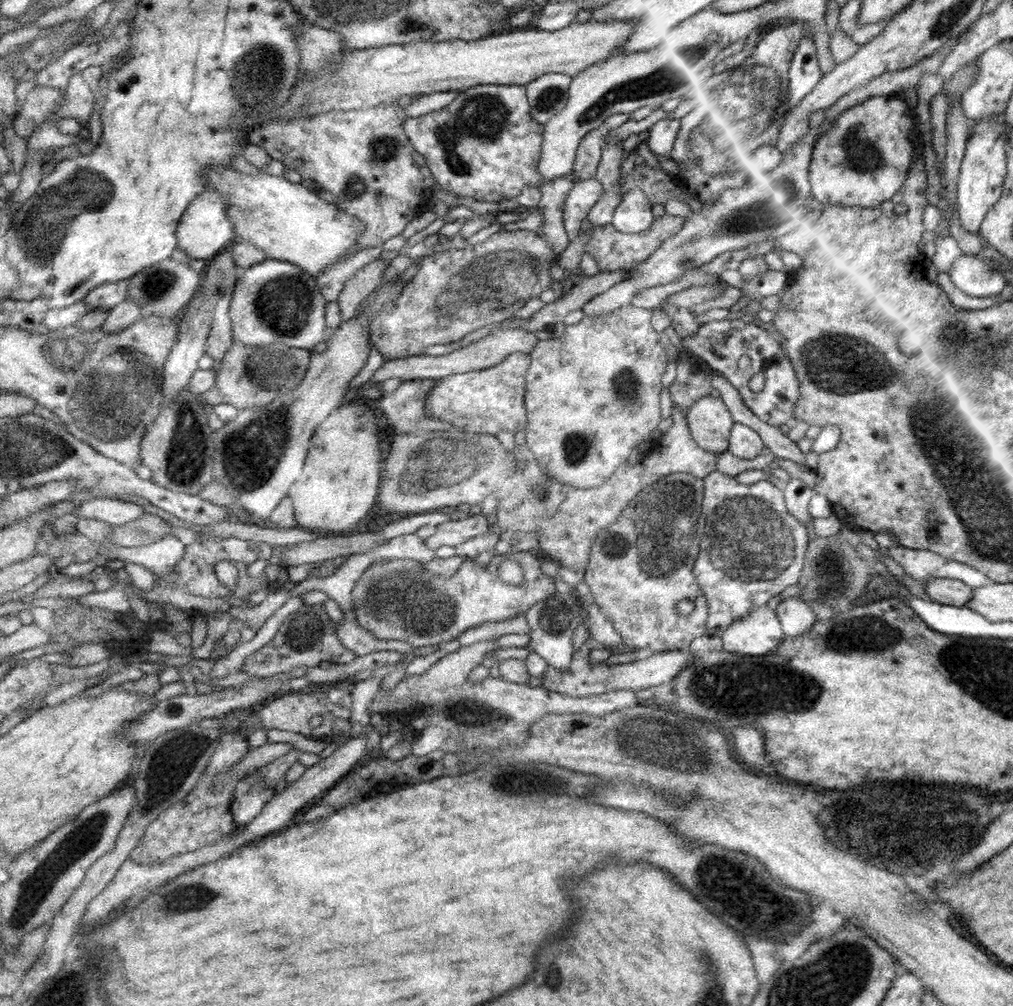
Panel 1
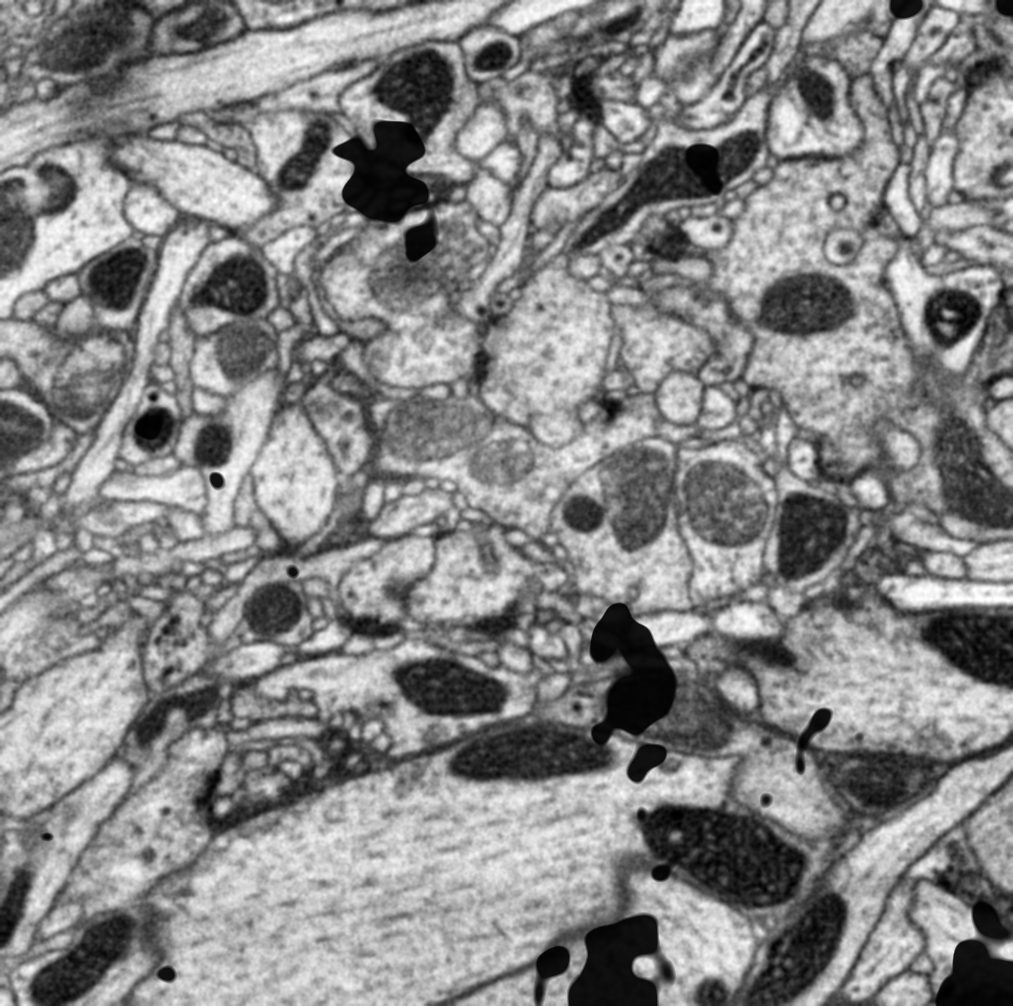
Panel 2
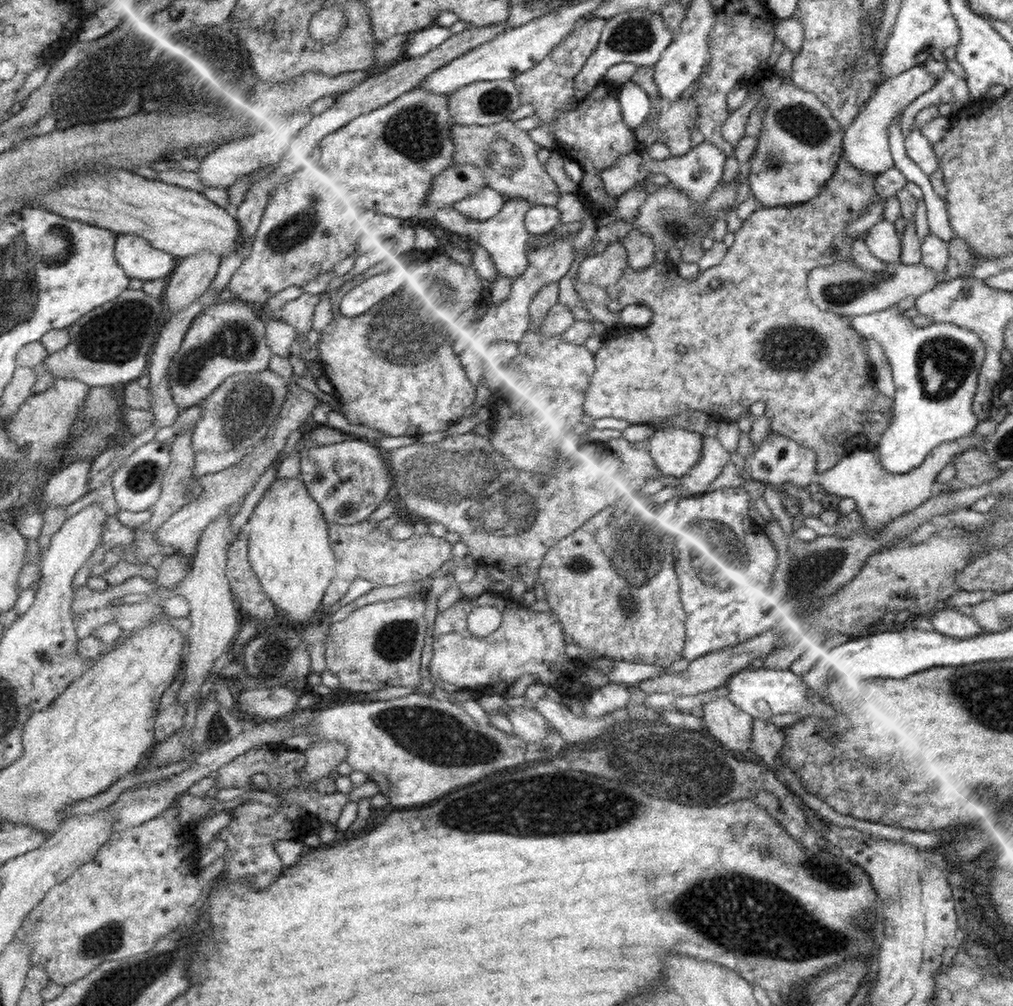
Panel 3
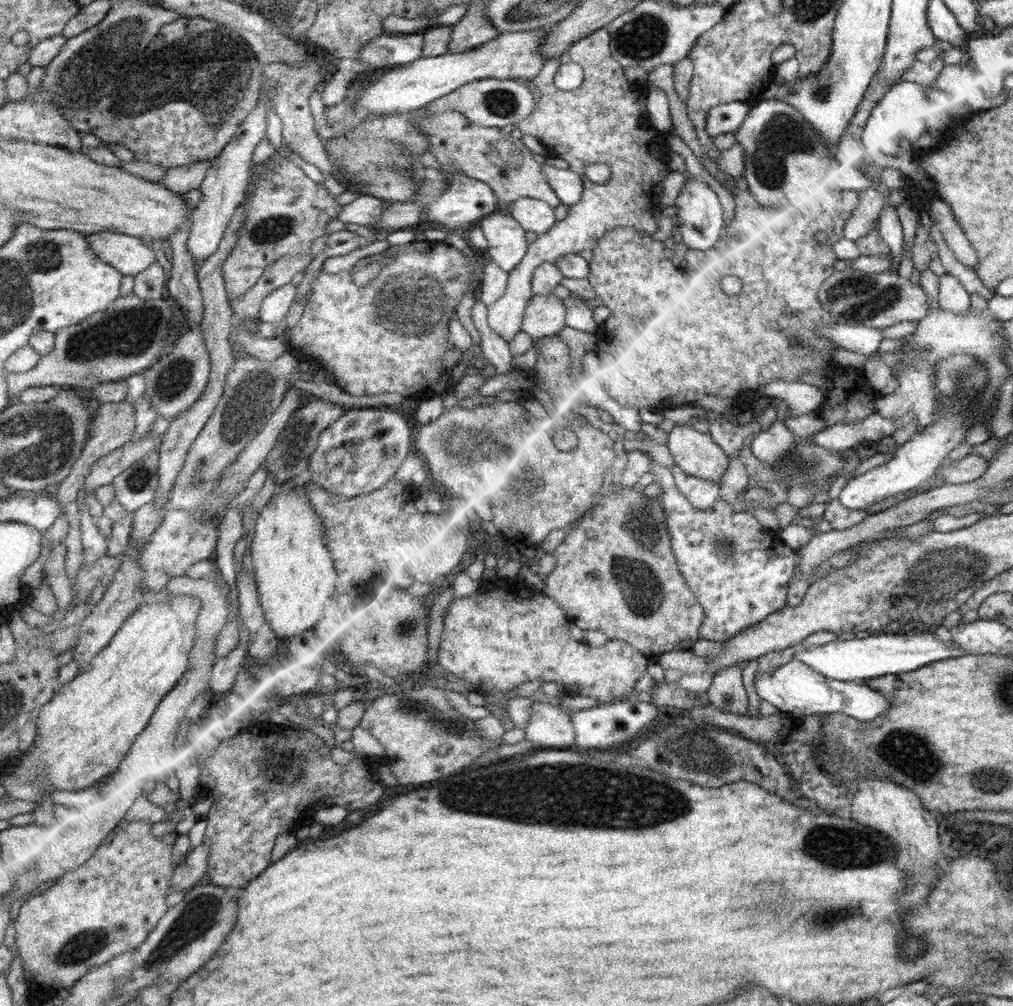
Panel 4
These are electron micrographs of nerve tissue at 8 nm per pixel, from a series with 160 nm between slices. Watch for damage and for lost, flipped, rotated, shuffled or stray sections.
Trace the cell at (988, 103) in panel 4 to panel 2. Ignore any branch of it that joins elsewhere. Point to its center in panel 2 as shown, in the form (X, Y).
(902, 33)

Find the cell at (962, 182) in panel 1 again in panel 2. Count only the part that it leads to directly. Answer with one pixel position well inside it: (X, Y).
(939, 172)

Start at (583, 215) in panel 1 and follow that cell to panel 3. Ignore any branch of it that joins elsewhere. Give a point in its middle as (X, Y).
(482, 207)

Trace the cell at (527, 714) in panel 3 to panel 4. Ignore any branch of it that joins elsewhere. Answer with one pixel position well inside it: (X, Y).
(550, 728)

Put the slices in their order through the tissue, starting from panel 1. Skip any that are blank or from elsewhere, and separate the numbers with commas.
1, 2, 3, 4

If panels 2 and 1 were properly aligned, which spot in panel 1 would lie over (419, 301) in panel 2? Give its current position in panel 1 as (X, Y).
(468, 330)

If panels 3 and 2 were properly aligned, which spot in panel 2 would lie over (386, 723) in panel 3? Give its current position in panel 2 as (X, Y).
(389, 671)

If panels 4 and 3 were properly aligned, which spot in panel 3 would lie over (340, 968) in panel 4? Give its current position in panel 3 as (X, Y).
(354, 995)

